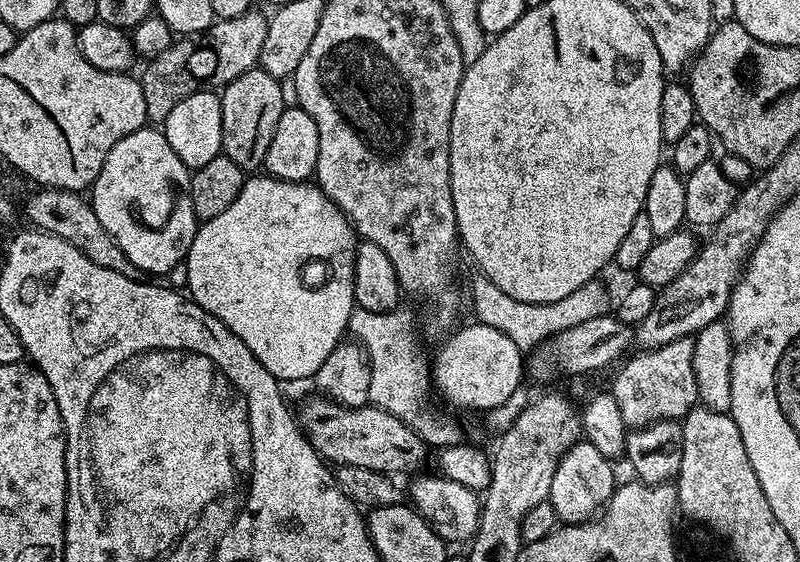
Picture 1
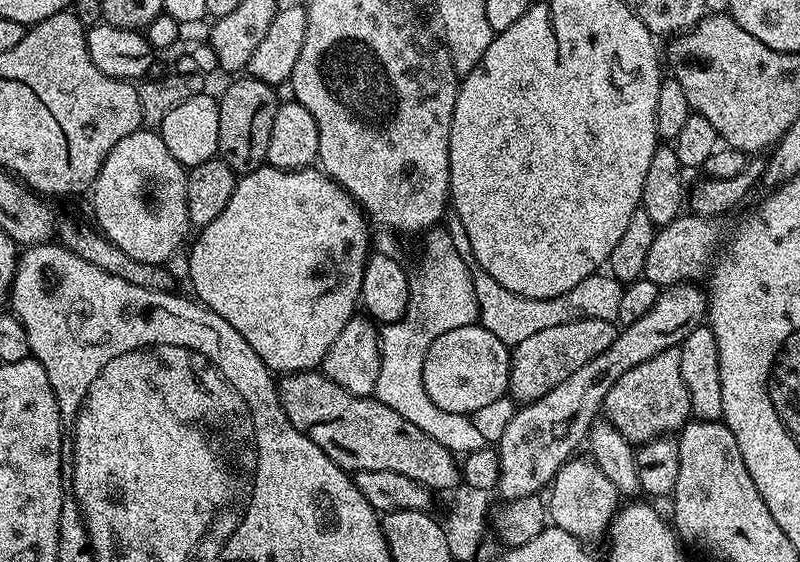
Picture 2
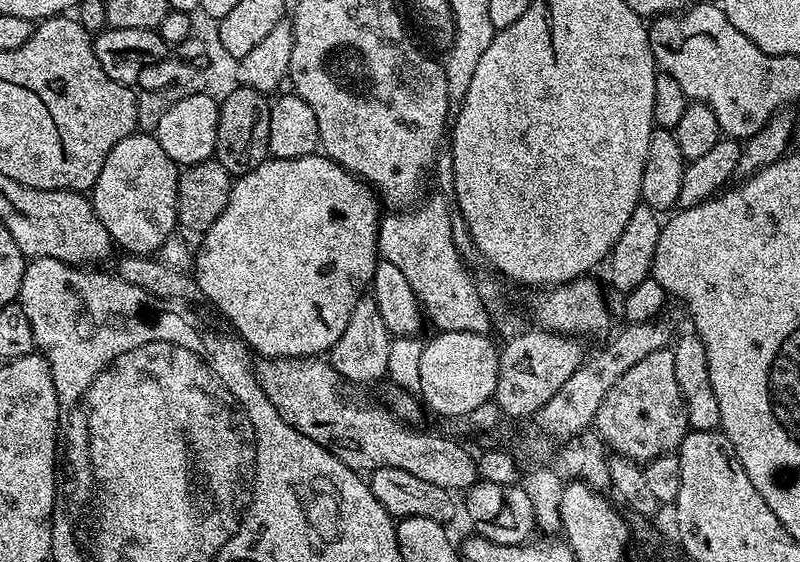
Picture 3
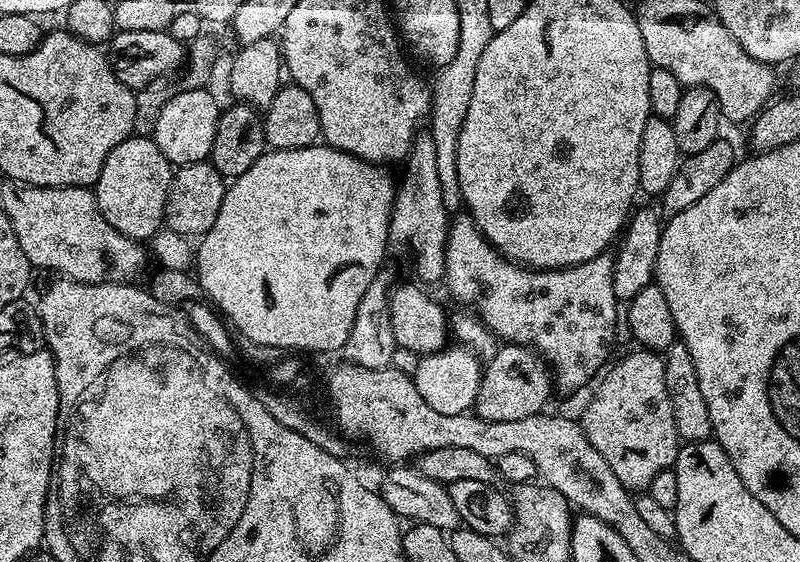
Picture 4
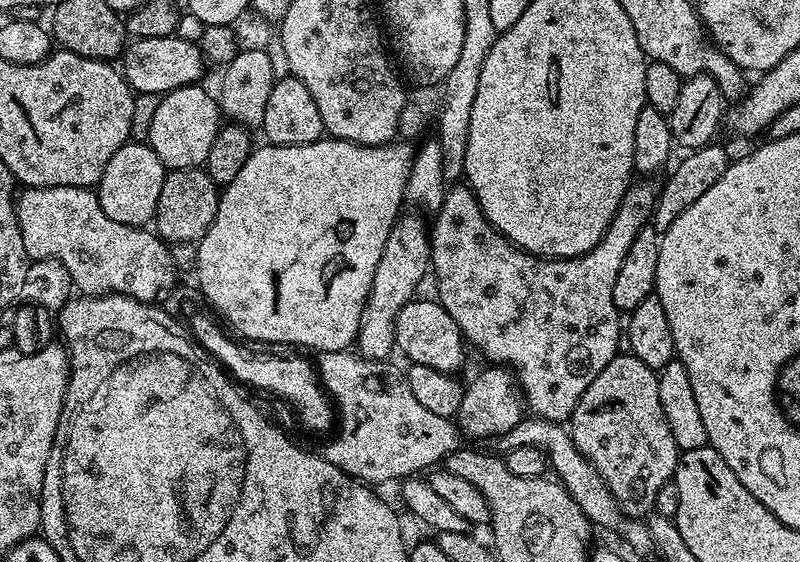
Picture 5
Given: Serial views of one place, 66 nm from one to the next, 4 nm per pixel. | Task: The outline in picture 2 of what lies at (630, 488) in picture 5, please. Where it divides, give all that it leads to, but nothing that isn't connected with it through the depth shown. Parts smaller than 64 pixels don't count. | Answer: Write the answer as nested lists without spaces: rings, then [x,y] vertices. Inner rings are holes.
[[[679,348],[662,350],[646,362],[626,370],[622,378],[606,394],[603,415],[634,446],[647,440],[656,440],[659,436],[679,433],[692,416],[690,394],[682,382],[682,362]]]

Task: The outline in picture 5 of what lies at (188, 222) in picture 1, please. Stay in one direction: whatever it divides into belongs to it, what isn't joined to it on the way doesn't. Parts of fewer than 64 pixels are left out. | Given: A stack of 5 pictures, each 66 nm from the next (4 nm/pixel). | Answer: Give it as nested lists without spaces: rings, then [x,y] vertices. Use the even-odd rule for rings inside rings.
[[[129,142],[121,146],[118,154],[106,162],[106,170],[102,170],[100,183],[94,189],[102,210],[106,210],[106,218],[114,218],[114,222],[135,228],[151,225],[158,206],[158,194],[162,194],[165,175],[164,163],[148,143]]]

